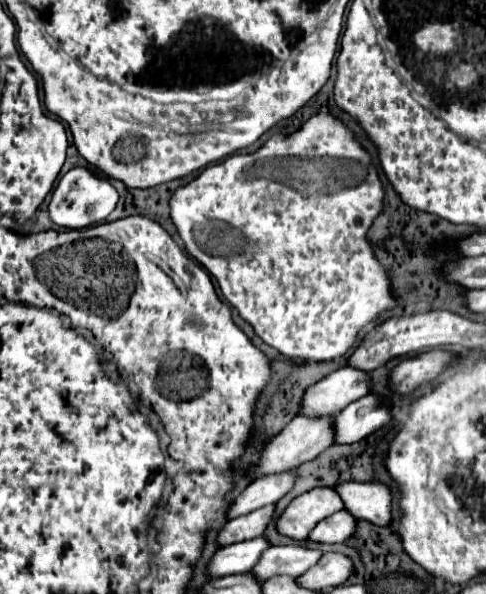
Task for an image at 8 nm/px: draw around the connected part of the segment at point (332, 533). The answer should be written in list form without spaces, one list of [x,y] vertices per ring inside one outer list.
[[[337,511],[329,517],[325,517],[321,523],[315,525],[315,529],[307,535],[307,541],[313,543],[343,543],[345,539],[349,539],[355,531],[357,519],[353,521],[351,515],[347,515],[345,511]]]

